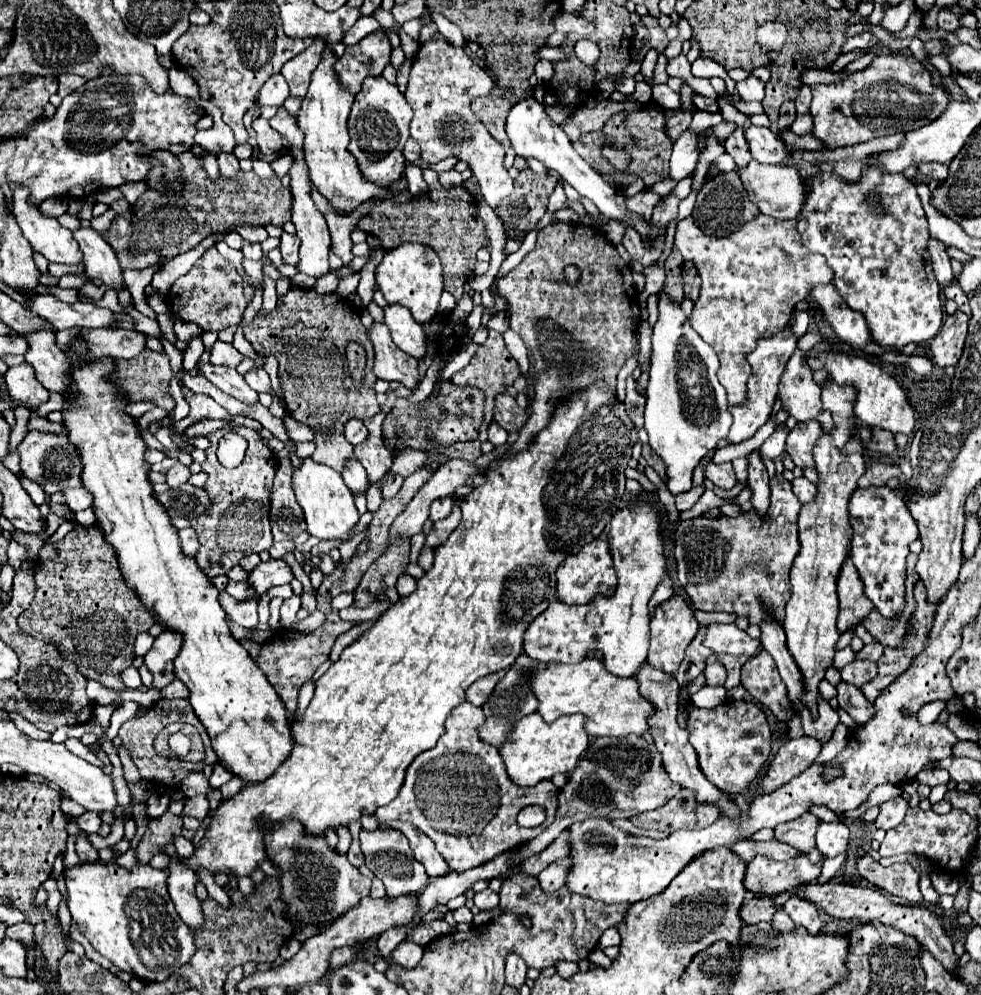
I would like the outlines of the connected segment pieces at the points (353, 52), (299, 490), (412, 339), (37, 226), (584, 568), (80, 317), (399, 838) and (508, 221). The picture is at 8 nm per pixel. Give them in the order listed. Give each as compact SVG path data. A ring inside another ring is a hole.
M382 29L372 31L360 43L346 47L344 55L336 61L334 67L340 85L348 93L358 95L362 81L366 77L382 75L384 67L390 61L390 53L392 53L390 39L388 33Z
M312 457L302 459L302 465L292 473L292 487L298 499L298 505L304 511L308 533L322 539L338 539L340 543L350 541L350 529L358 523L360 513L356 511L352 491L344 485L340 473L328 465L316 463Z
M386 305L384 315L384 323L390 329L394 343L416 361L422 361L428 355L428 341L422 325L418 325L412 319L412 313L400 305Z
M12 187L12 215L16 217L24 237L30 241L30 245L36 253L42 253L52 263L68 263L68 265L82 263L82 253L80 253L80 247L78 247L76 239L72 237L72 231L64 229L58 223L58 219L42 215L40 209L30 203L26 187Z
M594 539L592 543L584 545L576 555L564 559L564 563L560 563L556 571L556 577L556 599L568 605L590 603L596 595L612 595L612 591L616 591L616 571L612 567L612 555L608 551L606 539Z
M38 295L32 301L26 301L26 307L42 317L48 319L56 331L72 329L72 327L108 327L116 323L114 313L110 309L96 307L92 301L86 303L62 303L54 295Z
M376 829L376 831L360 831L360 849L366 857L366 867L384 883L388 897L398 897L398 895L410 895L410 893L420 893L428 885L428 875L412 855L412 849L408 845L408 839L400 831L392 829Z
M522 169L514 179L514 191L494 213L502 219L508 239L526 235L536 227L548 207L548 197L552 195L558 179L550 175L538 175L532 169Z

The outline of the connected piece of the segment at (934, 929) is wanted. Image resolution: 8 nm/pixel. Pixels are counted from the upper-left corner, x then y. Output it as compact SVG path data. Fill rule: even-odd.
M808 883L804 887L796 887L792 891L784 891L780 895L772 895L770 899L774 901L776 907L782 907L792 895L800 897L800 899L806 899L810 903L814 903L816 907L824 909L830 917L836 917L836 919L860 919L864 923L870 923L870 921L880 921L884 925L890 925L890 927L896 927L900 931L906 931L908 935L916 935L916 939L920 939L922 947L926 951L930 951L948 971L954 969L954 965L958 963L958 957L952 949L952 941L942 925L942 921L938 919L936 913L928 911L928 909L912 909L912 907L900 907L900 905L894 905L888 901L886 895L882 895L878 889L864 889L864 887L856 887L856 885L838 885L838 883Z

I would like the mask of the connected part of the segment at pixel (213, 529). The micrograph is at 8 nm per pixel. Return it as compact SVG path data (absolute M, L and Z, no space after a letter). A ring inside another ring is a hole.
M226 427L218 429L208 435L210 447L206 449L206 461L202 463L202 471L208 475L208 481L204 489L212 497L212 507L200 515L200 519L192 519L190 527L196 531L200 549L196 555L198 567L208 575L226 575L238 561L252 553L262 553L272 547L272 533L270 533L270 493L272 493L272 481L276 473L276 459L274 453L260 443L260 435L254 429L248 427ZM236 431L248 441L248 451L244 461L234 467L226 469L216 459L216 447L218 439L228 433Z

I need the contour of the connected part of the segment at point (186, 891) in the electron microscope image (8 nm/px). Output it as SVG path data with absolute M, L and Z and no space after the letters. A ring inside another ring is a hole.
M172 855L168 861L168 895L172 897L178 915L192 931L198 931L204 923L200 901L194 895L196 883L198 883L196 873L184 867L182 857Z

